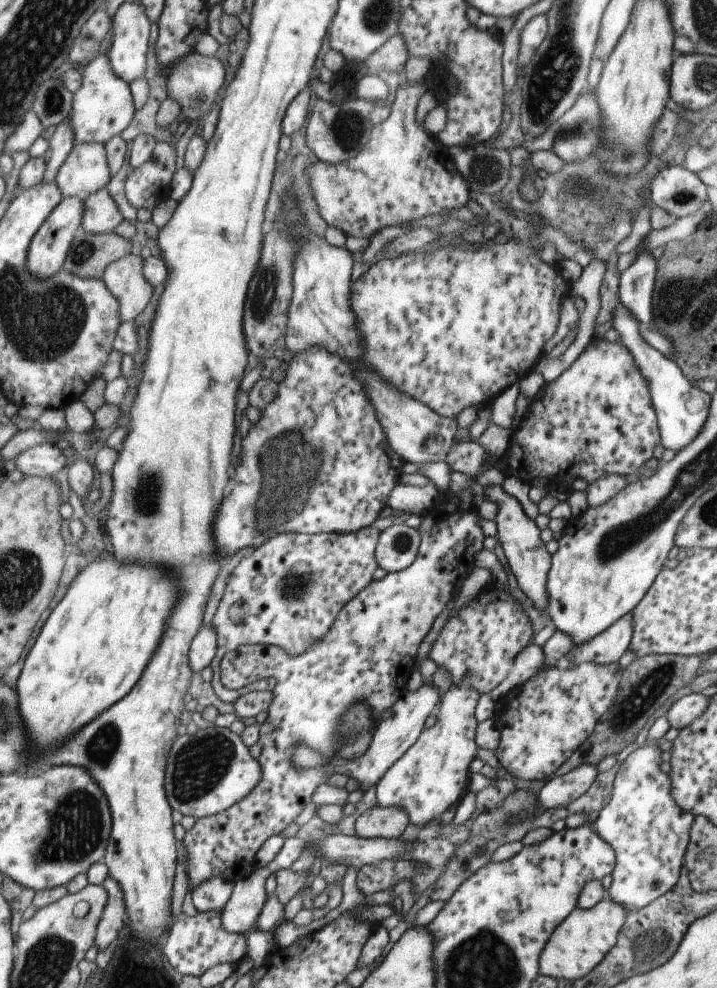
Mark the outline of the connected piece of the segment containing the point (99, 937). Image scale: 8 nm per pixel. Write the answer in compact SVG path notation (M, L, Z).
M108 875L101 884L107 890L107 903L97 924L95 944L99 952L116 945L117 936L128 918L120 884Z

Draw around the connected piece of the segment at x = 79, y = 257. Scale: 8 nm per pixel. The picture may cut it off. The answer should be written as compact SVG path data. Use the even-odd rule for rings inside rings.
M80 227L63 269L85 279L102 279L108 264L131 252L132 243L116 233L89 233Z

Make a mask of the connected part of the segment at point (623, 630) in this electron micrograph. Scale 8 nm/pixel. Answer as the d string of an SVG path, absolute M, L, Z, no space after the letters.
M630 611L594 638L572 648L564 657L563 663L577 663L581 660L599 665L618 663L631 645L632 637L633 611Z

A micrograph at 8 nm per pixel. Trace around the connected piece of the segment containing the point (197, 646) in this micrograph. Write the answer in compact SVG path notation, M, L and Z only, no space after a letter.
M201 625L196 633L189 650L189 665L194 673L201 674L202 670L211 666L217 651L217 630L214 625Z

